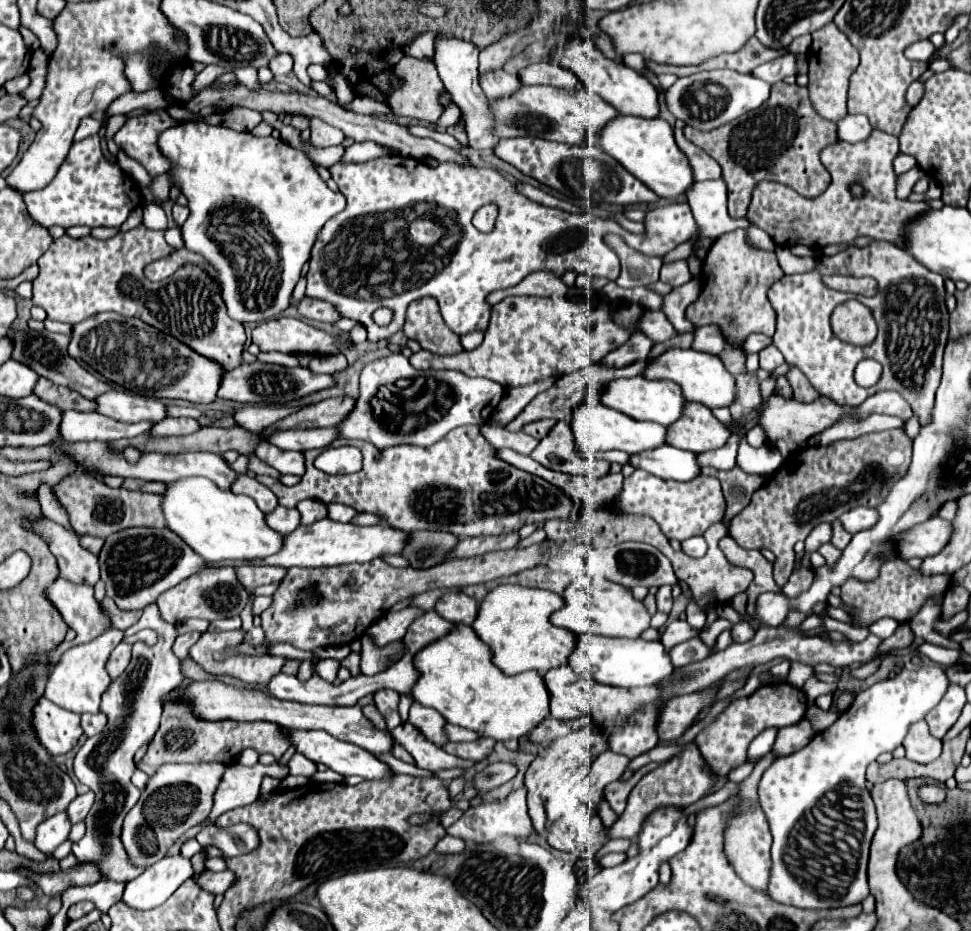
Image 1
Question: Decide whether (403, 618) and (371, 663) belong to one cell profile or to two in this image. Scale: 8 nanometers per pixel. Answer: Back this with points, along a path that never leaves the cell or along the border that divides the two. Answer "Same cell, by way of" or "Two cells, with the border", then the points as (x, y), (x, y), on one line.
Two cells, with the border (366, 634), (372, 636), (373, 644), (379, 645), (381, 648), (384, 648), (386, 645), (392, 644), (393, 642), (402, 642)

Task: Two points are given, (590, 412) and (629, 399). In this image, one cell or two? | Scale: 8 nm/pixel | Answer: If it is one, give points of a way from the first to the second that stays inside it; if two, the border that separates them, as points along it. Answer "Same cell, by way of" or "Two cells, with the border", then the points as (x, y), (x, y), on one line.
Two cells, with the border (601, 402), (601, 404), (612, 407), (612, 409), (616, 409), (616, 411), (620, 411), (620, 413), (624, 413), (624, 415), (634, 419)

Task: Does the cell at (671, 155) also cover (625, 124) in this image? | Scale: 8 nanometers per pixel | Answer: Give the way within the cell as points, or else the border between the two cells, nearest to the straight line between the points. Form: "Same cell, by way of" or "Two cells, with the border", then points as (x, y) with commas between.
Same cell, by way of (670, 156), (645, 146)

